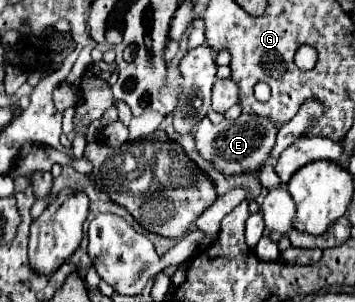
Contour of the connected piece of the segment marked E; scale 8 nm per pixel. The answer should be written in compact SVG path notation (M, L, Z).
M241 113L235 121L221 121L219 125L213 125L209 119L203 119L195 133L195 147L197 153L211 161L211 165L223 173L223 175L241 175L247 171L257 171L269 157L269 151L273 149L277 135L277 127L263 117Z

